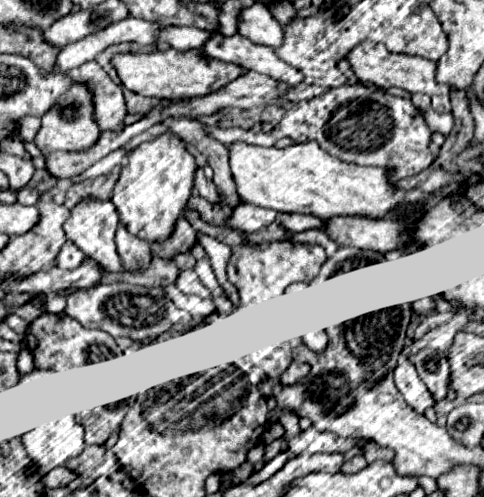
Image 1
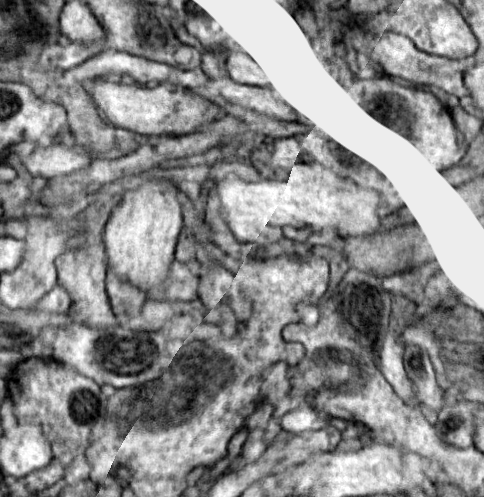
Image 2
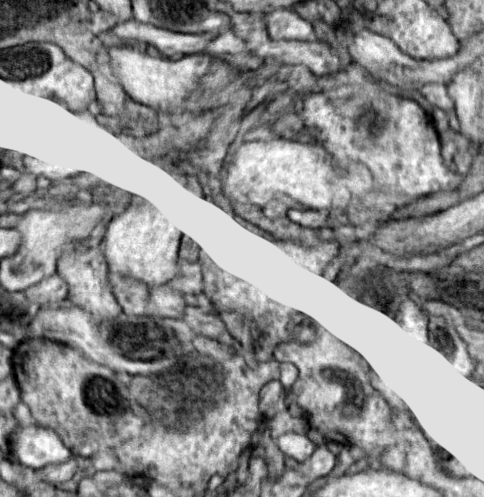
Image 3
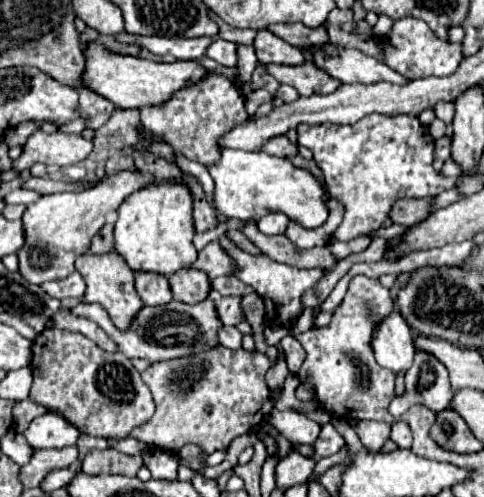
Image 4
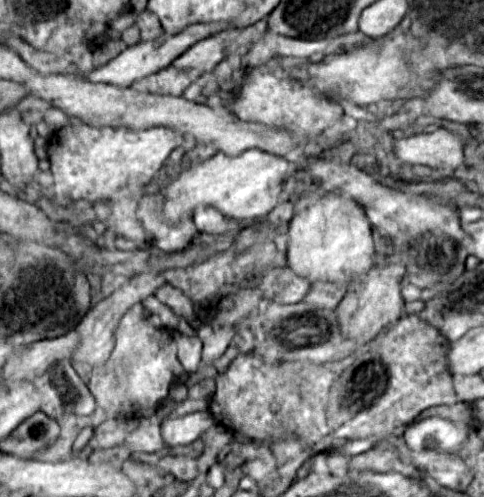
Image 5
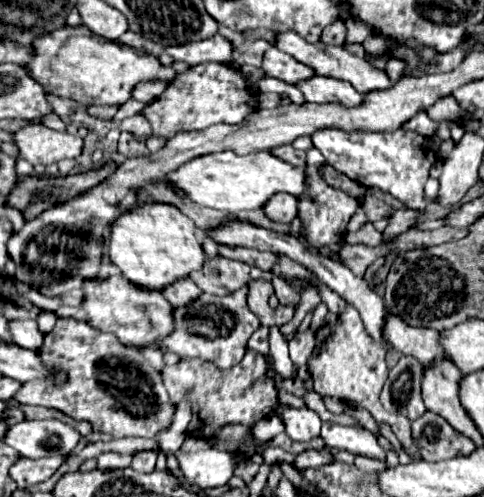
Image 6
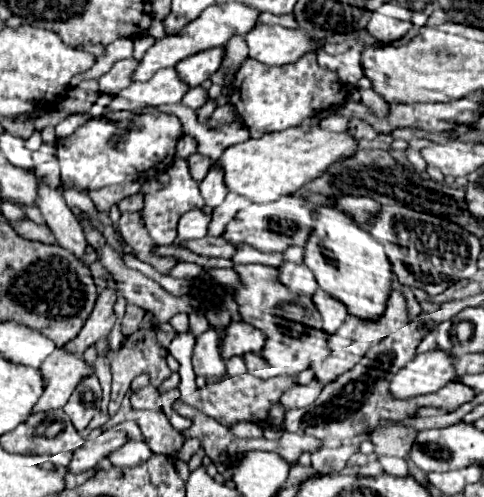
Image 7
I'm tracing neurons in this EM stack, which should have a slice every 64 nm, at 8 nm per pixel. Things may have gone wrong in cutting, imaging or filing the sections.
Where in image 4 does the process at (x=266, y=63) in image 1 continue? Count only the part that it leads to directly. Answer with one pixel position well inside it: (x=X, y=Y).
(x=310, y=81)

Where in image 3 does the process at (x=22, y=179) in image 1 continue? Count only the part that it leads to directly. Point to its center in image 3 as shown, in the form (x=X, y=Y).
(x=26, y=184)

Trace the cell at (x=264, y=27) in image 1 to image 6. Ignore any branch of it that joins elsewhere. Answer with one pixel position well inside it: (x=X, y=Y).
(x=277, y=64)

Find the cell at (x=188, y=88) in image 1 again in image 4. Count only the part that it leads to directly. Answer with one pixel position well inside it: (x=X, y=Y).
(x=129, y=82)

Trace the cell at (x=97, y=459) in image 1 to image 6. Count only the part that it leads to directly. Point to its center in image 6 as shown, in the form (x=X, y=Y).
(x=28, y=472)

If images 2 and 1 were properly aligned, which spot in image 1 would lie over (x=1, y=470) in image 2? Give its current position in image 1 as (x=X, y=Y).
(x=34, y=461)

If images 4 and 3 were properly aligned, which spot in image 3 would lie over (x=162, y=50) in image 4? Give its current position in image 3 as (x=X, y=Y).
(x=168, y=45)

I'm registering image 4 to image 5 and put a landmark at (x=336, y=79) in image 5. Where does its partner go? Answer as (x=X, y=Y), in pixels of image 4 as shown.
(x=147, y=79)

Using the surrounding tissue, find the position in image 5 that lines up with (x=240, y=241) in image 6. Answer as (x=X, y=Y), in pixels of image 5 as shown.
(x=250, y=248)

